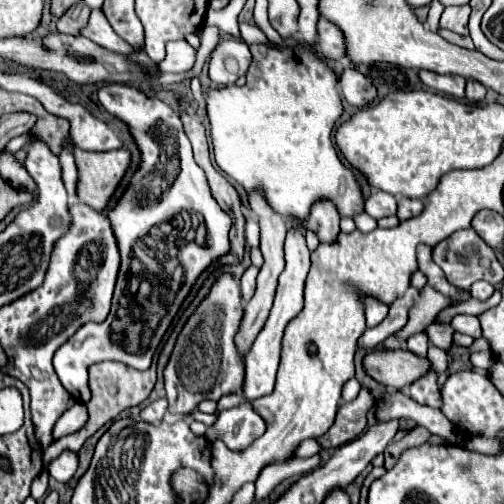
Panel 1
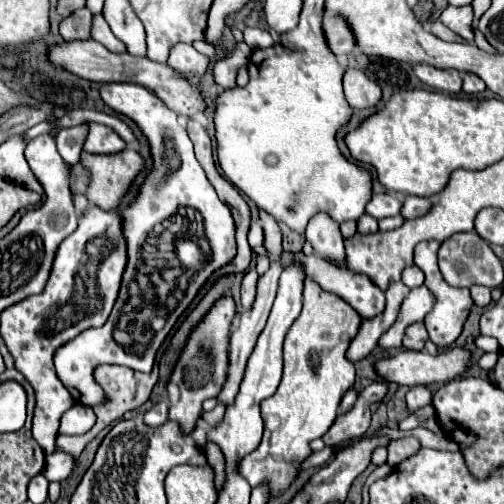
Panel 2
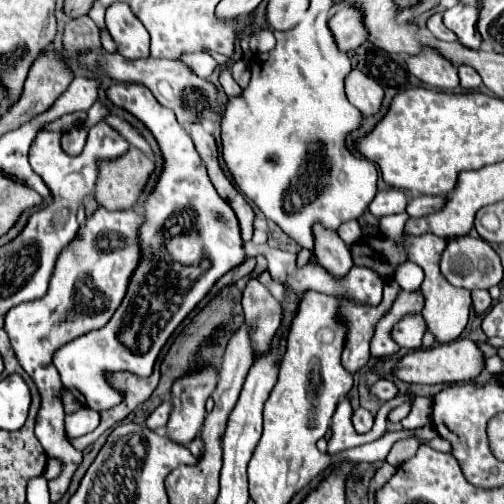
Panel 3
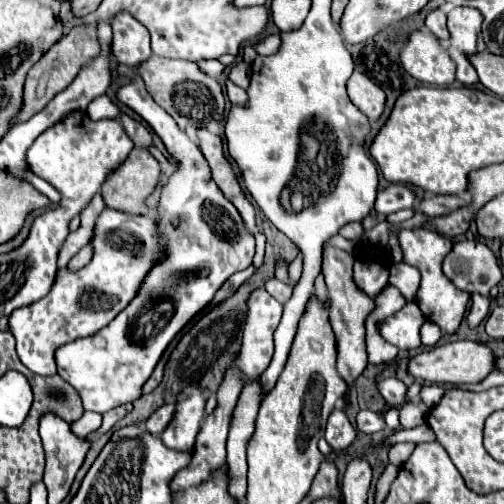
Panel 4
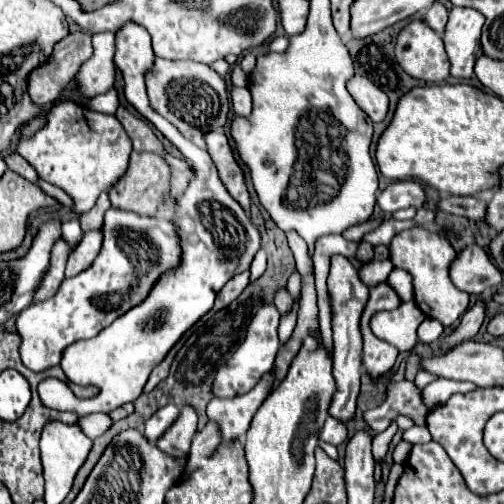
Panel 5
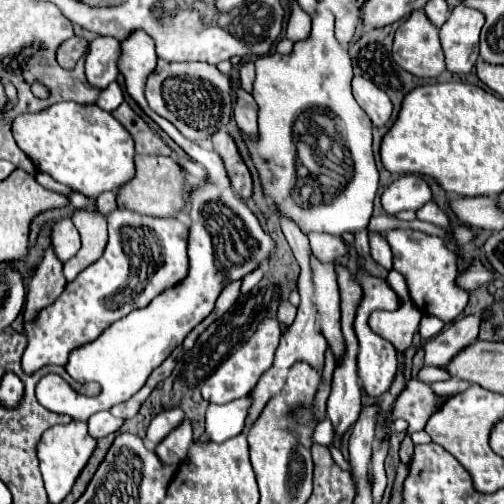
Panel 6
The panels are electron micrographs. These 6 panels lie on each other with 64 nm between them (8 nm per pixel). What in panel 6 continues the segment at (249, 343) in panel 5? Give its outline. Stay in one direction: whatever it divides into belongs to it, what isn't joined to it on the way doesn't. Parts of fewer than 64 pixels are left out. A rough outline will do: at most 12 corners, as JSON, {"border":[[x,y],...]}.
{"border":[[276,316],[204,382],[204,400],[250,394],[272,366],[282,330]]}

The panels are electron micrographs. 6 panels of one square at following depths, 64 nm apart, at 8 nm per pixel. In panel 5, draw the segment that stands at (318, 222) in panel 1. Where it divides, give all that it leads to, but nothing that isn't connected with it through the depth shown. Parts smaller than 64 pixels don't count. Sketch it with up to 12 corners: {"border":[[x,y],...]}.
{"border":[[330,258],[334,380],[330,414],[348,422],[360,390],[360,316],[368,288]]}

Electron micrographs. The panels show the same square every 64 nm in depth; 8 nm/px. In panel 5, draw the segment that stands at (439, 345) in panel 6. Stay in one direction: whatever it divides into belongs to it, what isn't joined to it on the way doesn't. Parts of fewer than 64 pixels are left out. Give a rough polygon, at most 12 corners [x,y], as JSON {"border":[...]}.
{"border":[[478,300],[460,320],[460,326],[442,342],[452,348],[476,336],[486,304]]}

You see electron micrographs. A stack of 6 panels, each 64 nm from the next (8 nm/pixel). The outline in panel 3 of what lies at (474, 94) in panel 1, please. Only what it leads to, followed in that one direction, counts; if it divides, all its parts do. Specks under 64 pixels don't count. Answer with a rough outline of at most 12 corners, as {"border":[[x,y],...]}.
{"border":[[460,66],[460,86],[478,90],[482,78],[474,68]]}

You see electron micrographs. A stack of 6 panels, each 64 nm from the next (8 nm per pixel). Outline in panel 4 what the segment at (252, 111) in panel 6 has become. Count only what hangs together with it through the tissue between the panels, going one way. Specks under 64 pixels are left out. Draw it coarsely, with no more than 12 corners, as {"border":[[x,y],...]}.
{"border":[[226,80],[226,92],[232,104],[246,102],[246,90]]}

